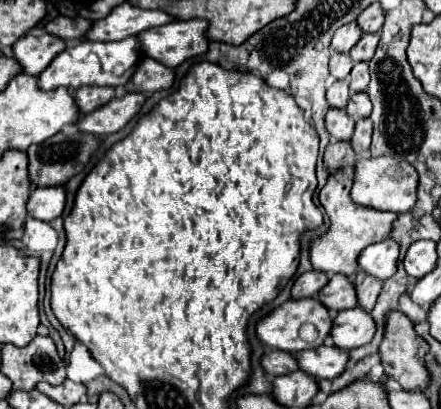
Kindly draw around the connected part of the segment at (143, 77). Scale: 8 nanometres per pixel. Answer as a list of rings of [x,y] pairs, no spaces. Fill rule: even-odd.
[[[145,58],[139,64],[139,68],[135,70],[133,78],[129,80],[129,84],[125,88],[129,92],[149,92],[149,94],[153,94],[153,92],[171,88],[173,80],[175,80],[173,68],[167,68],[153,58]]]

